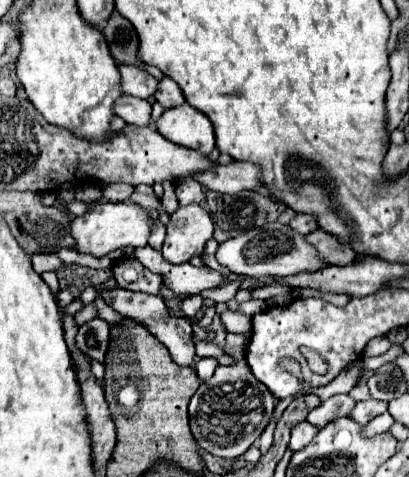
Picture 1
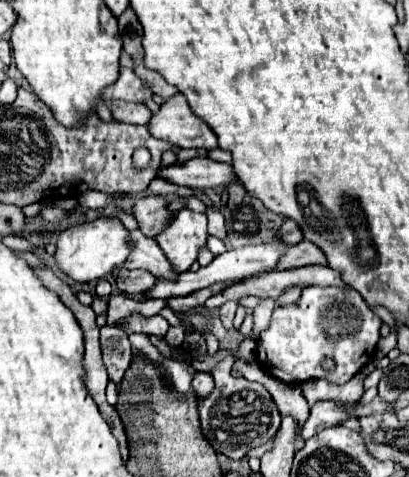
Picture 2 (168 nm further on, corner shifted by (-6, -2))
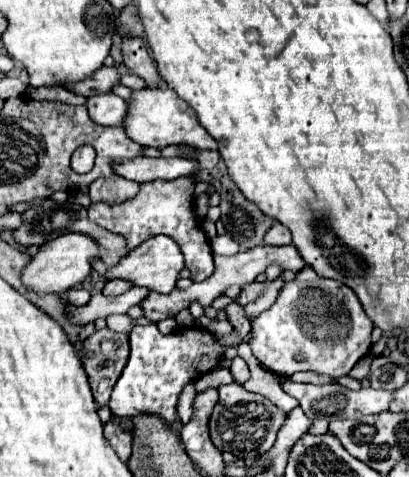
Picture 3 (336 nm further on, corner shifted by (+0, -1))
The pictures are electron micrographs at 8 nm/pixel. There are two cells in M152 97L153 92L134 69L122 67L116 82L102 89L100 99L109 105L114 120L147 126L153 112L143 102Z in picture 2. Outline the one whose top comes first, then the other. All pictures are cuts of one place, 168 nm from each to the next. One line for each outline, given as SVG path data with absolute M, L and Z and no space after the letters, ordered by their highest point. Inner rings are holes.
M120 68L119 76L114 84L102 89L100 99L107 104L109 101L122 100L134 103L143 103L153 97L153 92L143 82L133 68Z
M122 100L109 101L112 118L123 124L147 126L153 114L144 103L134 103Z

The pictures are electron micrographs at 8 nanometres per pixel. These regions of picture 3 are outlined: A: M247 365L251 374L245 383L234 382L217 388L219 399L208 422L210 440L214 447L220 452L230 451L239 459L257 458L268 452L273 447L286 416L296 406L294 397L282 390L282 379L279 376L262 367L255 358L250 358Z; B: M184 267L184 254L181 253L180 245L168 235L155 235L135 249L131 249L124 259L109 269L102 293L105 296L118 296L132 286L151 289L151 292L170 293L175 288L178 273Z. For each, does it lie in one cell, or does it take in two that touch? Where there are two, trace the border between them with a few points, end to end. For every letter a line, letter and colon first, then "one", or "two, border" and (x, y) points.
A: two, border (241, 386), (265, 396), (285, 416)
B: two, border (106, 280), (115, 278), (126, 279), (133, 285)

